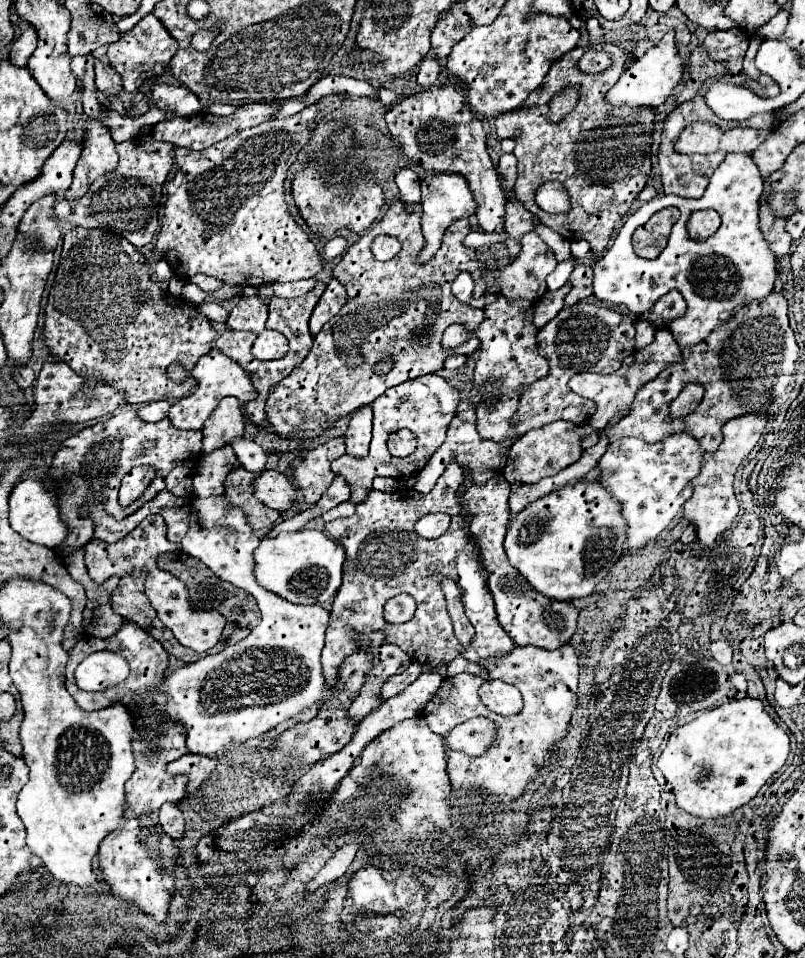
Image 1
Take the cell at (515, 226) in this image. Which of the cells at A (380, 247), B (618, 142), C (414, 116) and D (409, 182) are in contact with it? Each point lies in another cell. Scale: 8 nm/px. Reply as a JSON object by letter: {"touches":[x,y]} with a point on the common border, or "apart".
{"A":"apart","B":{"touches":[527,208]},"C":{"touches":[504,215]},"D":"apart"}

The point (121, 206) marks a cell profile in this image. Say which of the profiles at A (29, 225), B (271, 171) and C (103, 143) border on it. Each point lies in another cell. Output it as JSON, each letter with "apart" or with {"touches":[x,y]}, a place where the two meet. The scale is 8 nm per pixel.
{"A":{"touches":[55,213]},"B":{"touches":[160,211]},"C":{"touches":[96,177]}}

